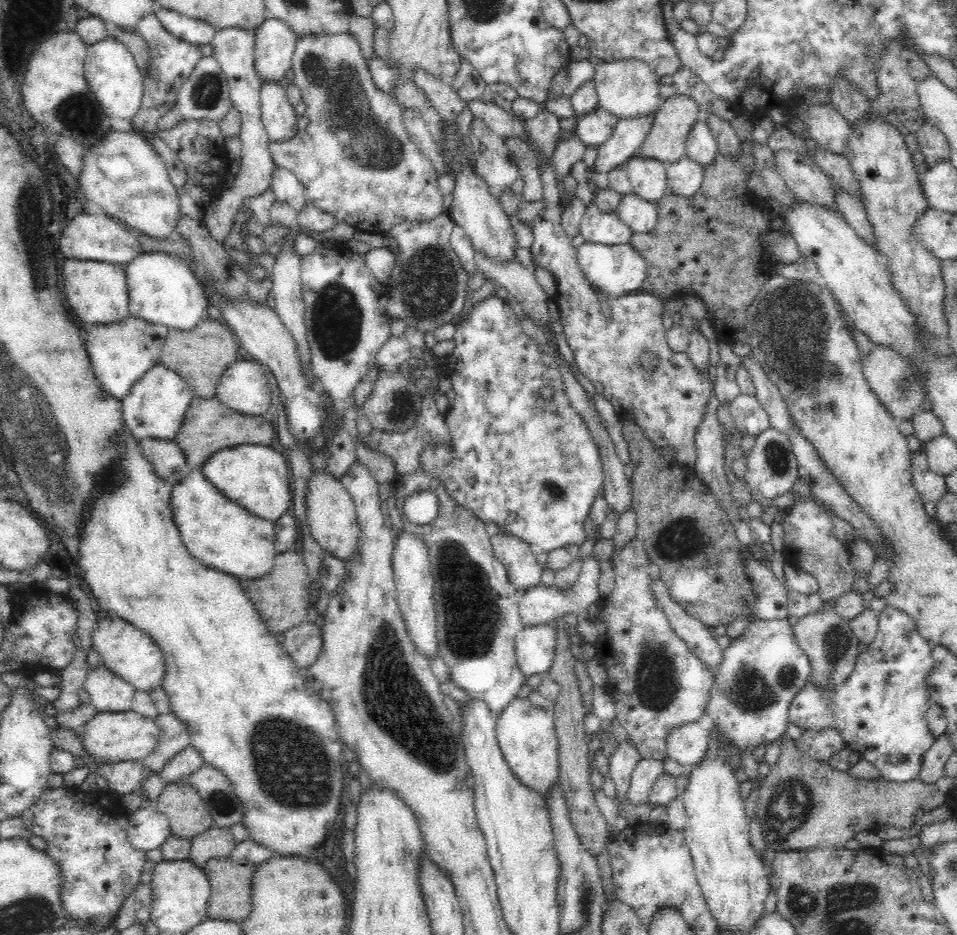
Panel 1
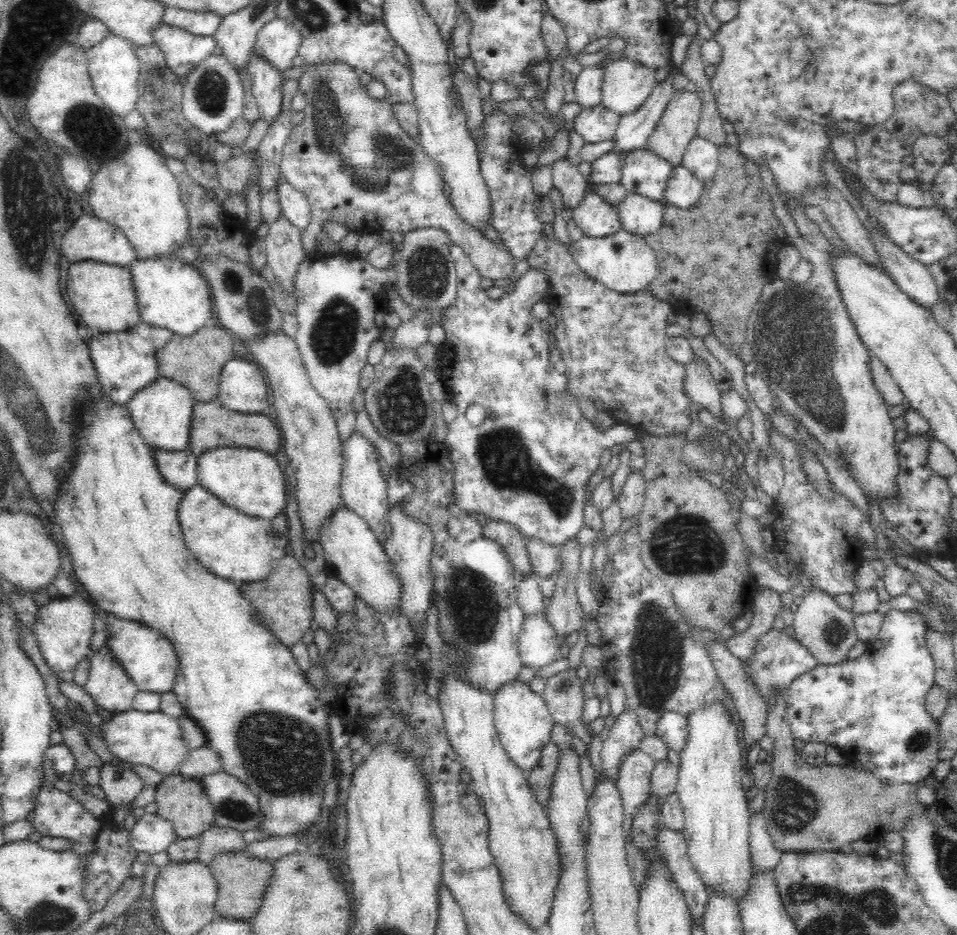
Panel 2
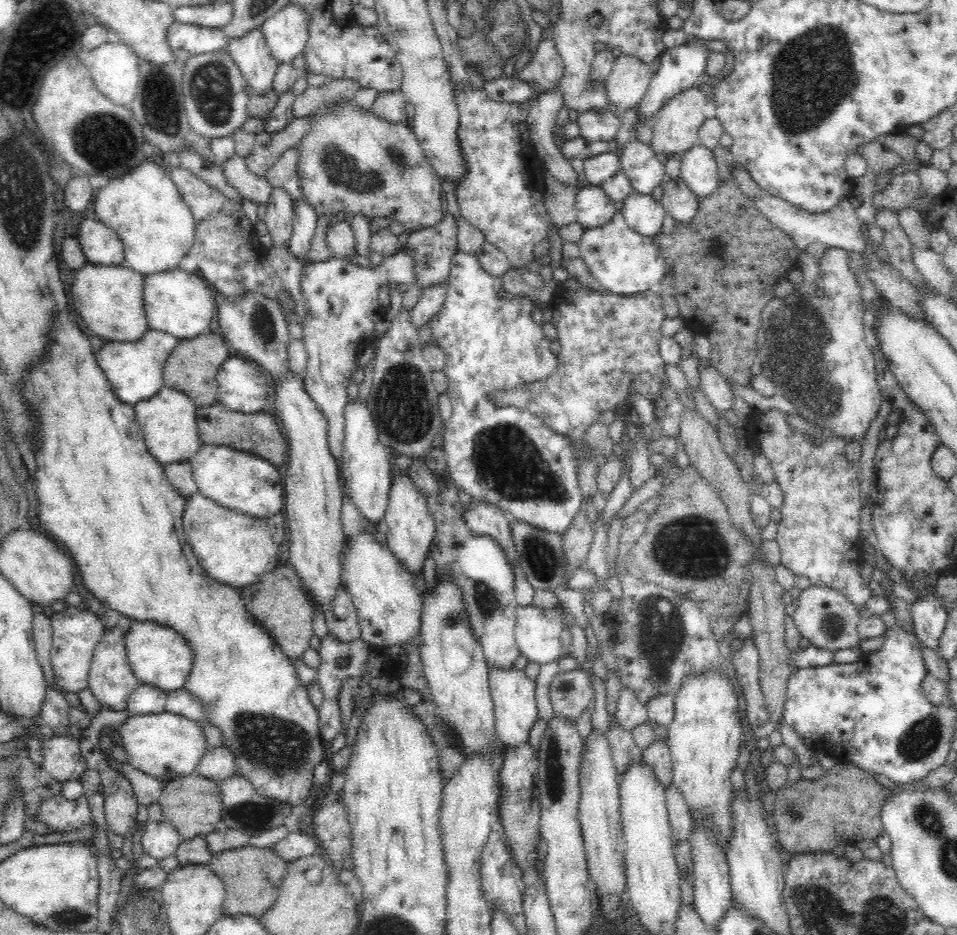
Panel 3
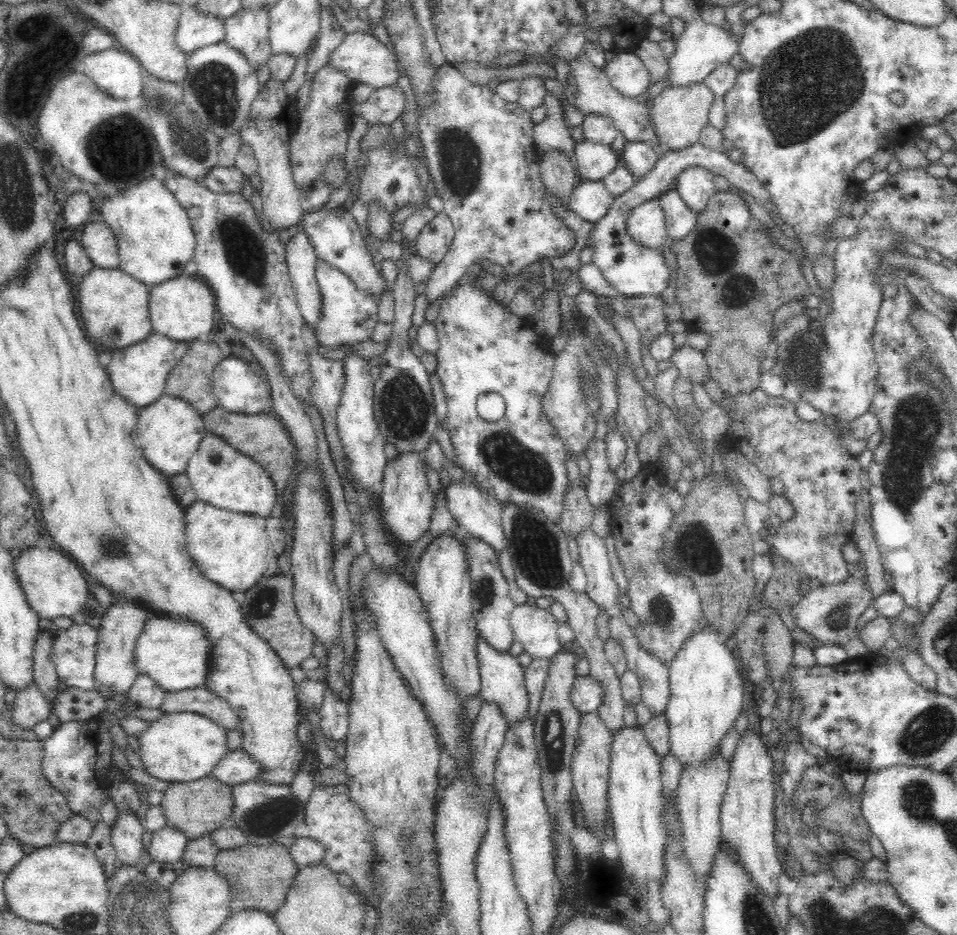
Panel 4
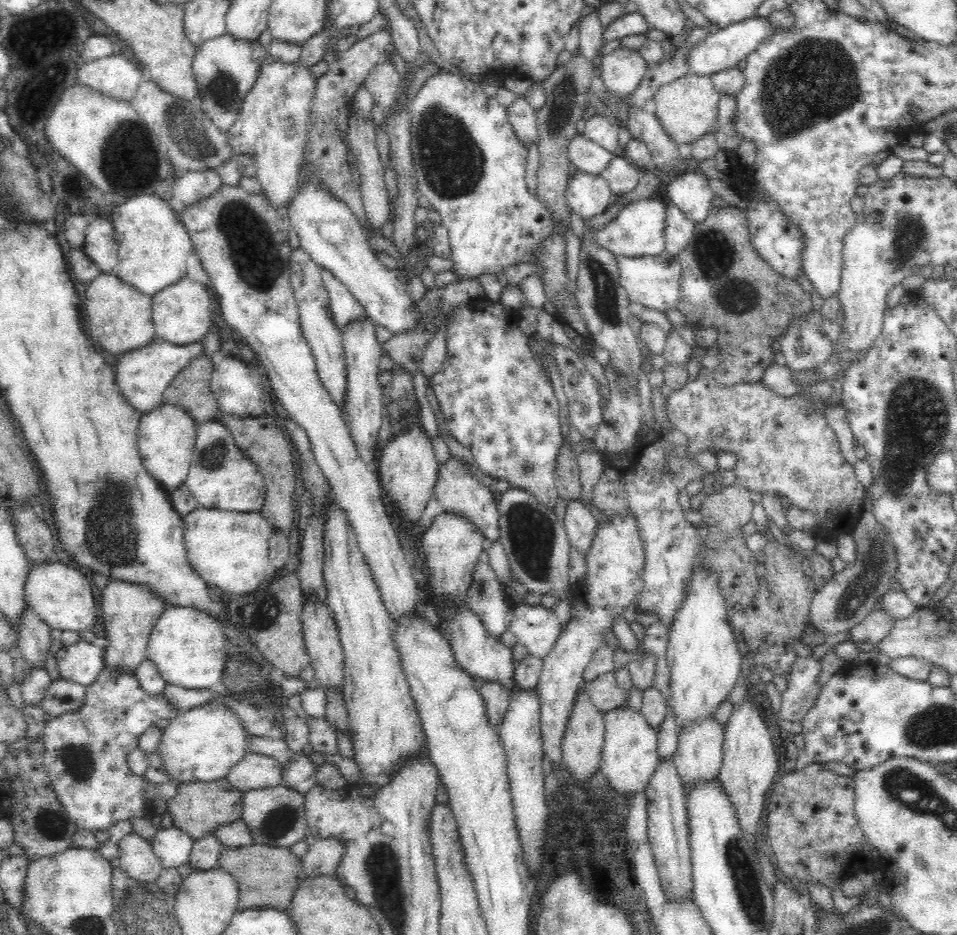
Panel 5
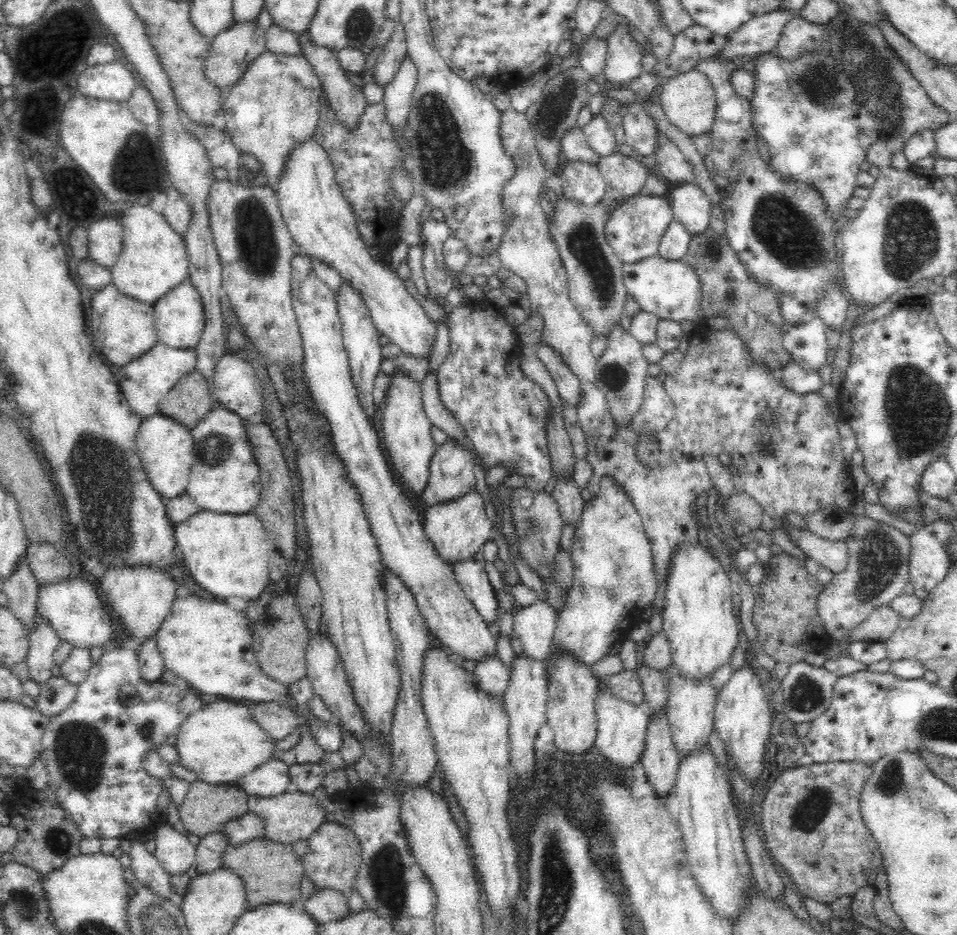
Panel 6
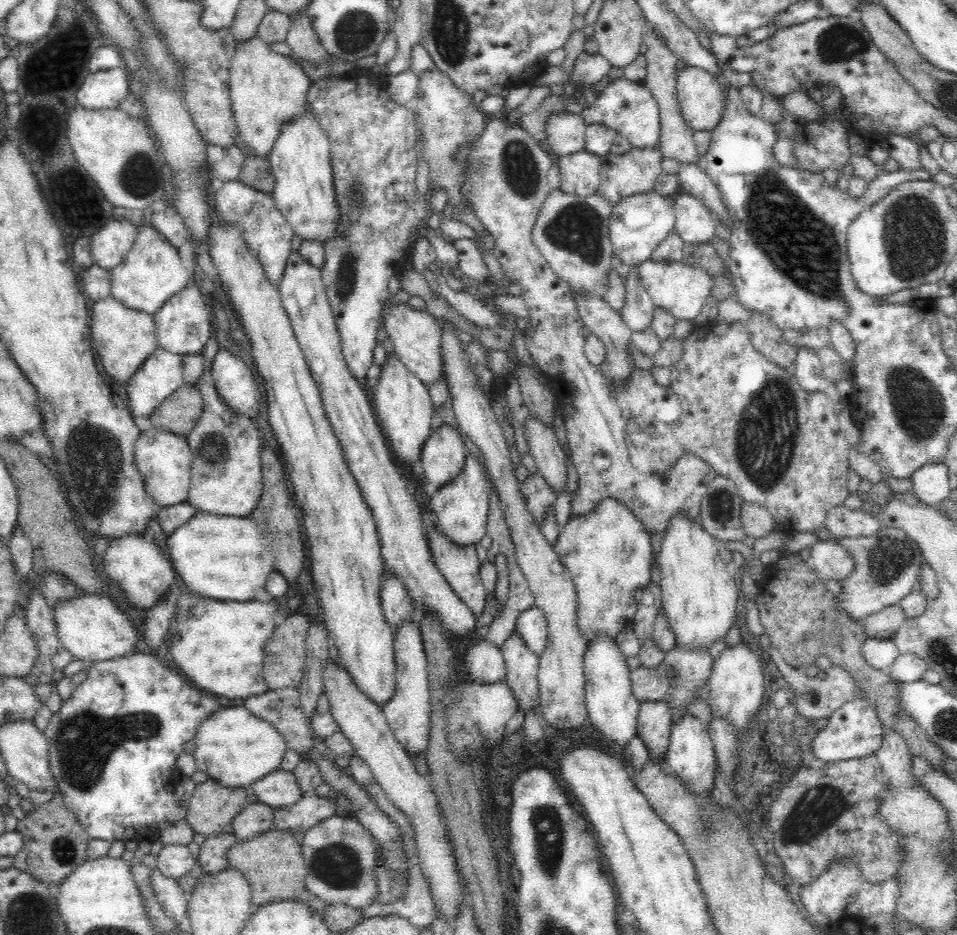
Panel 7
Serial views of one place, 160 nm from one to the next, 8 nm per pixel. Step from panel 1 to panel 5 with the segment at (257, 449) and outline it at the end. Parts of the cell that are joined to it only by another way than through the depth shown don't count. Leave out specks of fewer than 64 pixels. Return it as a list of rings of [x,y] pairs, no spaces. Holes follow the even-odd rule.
[[[217,418],[197,425],[195,449],[186,485],[200,507],[247,513],[260,511],[266,492],[259,467],[235,443],[228,429]]]

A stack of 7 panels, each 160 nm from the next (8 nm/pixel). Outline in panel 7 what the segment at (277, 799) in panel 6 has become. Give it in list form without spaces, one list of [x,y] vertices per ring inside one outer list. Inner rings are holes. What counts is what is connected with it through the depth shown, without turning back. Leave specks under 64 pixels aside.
[[[304,794],[292,806],[274,809],[273,828],[278,830],[306,831],[314,824],[337,815],[337,802],[329,796]]]

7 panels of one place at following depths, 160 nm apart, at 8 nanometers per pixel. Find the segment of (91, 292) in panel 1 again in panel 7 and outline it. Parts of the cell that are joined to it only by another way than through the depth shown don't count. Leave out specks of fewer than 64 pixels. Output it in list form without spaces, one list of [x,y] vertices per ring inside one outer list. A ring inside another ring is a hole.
[[[111,296],[94,303],[89,327],[91,347],[98,352],[106,374],[120,384],[127,383],[158,347],[153,316],[128,309]]]

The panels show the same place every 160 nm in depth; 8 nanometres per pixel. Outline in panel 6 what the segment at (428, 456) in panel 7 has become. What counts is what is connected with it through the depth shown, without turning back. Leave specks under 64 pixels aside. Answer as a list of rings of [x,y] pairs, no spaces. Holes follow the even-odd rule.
[[[449,438],[437,446],[429,464],[428,485],[439,502],[448,502],[476,486],[468,449]]]

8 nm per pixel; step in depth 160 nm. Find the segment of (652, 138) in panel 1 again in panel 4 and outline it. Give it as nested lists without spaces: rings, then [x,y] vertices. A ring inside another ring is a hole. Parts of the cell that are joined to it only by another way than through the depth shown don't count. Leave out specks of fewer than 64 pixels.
[[[704,81],[689,86],[669,85],[662,90],[650,105],[652,123],[658,135],[659,149],[662,152],[672,149],[680,150],[699,142],[702,130],[709,125],[708,116],[714,101],[715,95]]]

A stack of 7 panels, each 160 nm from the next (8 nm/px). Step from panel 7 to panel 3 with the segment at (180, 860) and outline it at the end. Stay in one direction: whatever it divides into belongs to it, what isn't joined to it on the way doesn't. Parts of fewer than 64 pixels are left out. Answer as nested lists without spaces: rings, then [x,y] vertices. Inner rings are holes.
[[[164,820],[148,821],[142,834],[143,852],[158,860],[174,855],[182,841],[176,827]]]

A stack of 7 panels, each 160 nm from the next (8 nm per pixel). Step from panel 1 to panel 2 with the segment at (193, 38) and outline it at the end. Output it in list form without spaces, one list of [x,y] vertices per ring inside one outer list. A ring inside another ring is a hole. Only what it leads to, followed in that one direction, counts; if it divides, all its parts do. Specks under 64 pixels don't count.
[[[165,6],[163,23],[182,28],[192,34],[212,36],[220,26],[222,16],[216,12],[182,10],[178,7]]]

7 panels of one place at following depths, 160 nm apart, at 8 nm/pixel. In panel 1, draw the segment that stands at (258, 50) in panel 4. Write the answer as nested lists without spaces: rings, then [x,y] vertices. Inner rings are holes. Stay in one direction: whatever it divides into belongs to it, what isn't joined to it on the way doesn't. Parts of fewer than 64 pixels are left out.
[[[262,81],[260,88],[261,120],[272,142],[299,134],[297,114],[287,100],[284,87],[274,81]]]

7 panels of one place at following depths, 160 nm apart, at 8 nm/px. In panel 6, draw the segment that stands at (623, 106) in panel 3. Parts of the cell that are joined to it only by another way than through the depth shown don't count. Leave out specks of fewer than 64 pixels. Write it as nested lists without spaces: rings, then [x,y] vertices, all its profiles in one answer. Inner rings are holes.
[[[618,24],[614,31],[606,38],[608,46],[606,54],[606,68],[603,72],[603,81],[611,87],[613,82],[628,83],[643,73],[641,62],[645,52],[639,50],[639,44],[633,39],[629,26]]]

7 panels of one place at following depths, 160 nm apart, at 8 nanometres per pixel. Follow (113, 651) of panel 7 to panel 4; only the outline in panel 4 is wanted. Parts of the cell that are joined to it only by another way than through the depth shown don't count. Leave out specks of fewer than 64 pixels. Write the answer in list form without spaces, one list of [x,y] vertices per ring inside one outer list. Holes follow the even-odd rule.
[[[32,548],[16,559],[16,575],[22,591],[26,596],[31,610],[40,619],[68,617],[70,619],[76,613],[84,611],[88,598],[88,586],[86,578],[80,572],[79,566],[70,562],[63,552],[56,552],[52,548]]]

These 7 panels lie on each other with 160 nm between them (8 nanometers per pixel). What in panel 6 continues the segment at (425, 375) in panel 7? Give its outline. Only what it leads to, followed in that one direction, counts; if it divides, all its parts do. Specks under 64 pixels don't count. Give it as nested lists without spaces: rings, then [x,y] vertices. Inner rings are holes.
[[[314,136],[304,138],[302,142],[296,142],[284,162],[284,168],[280,170],[280,178],[277,183],[278,206],[293,240],[301,247],[302,253],[309,257],[319,258],[322,262],[335,268],[341,278],[345,278],[352,288],[355,288],[363,298],[364,304],[371,312],[371,319],[375,328],[381,335],[388,337],[389,342],[399,346],[400,352],[408,357],[428,357],[437,336],[437,326],[428,317],[420,303],[406,291],[404,281],[400,280],[396,273],[392,272],[386,262],[374,261],[368,253],[364,241],[356,228],[356,217],[335,180],[335,170],[329,159],[329,154],[316,142]]]

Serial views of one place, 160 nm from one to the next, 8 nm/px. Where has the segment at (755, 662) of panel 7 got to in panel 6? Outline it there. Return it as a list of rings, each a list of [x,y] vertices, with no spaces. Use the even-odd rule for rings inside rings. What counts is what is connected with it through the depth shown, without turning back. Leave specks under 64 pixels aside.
[[[748,662],[744,663],[740,669],[734,670],[728,682],[716,691],[712,720],[736,768],[752,785],[760,776],[760,772],[766,769],[763,762],[764,744],[768,740],[772,715],[760,676],[748,665]]]

